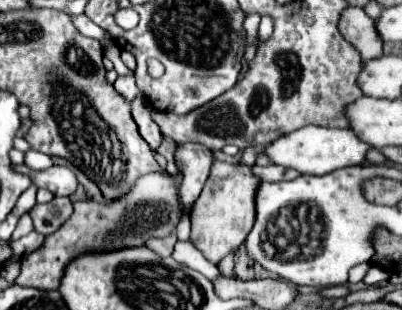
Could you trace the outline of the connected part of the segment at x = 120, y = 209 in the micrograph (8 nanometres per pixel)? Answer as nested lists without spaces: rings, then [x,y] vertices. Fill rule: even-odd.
[[[150,173],[140,177],[138,183],[132,187],[132,191],[118,201],[74,203],[74,213],[70,215],[70,219],[52,235],[48,235],[38,251],[24,255],[20,259],[22,273],[16,277],[16,285],[36,287],[42,291],[58,289],[64,267],[70,263],[70,259],[78,257],[84,251],[112,251],[122,247],[140,247],[150,237],[170,235],[172,231],[176,231],[176,223],[180,221],[180,205],[176,199],[178,195],[176,183],[180,181],[182,177]]]

